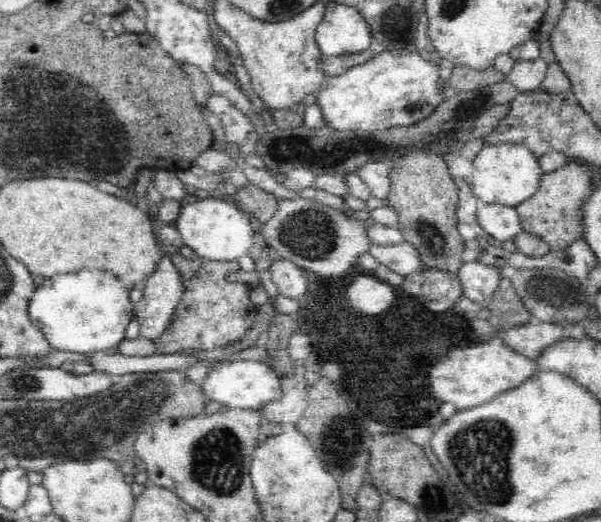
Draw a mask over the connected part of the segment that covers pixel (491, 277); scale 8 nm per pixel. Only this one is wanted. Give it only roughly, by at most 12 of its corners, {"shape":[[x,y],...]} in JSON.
{"shape":[[464,262],[458,276],[464,296],[480,304],[494,295],[500,268]]}

